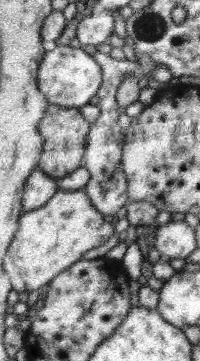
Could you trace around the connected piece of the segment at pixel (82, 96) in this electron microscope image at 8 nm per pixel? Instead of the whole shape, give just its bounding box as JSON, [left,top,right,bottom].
[38,46,102,108]

